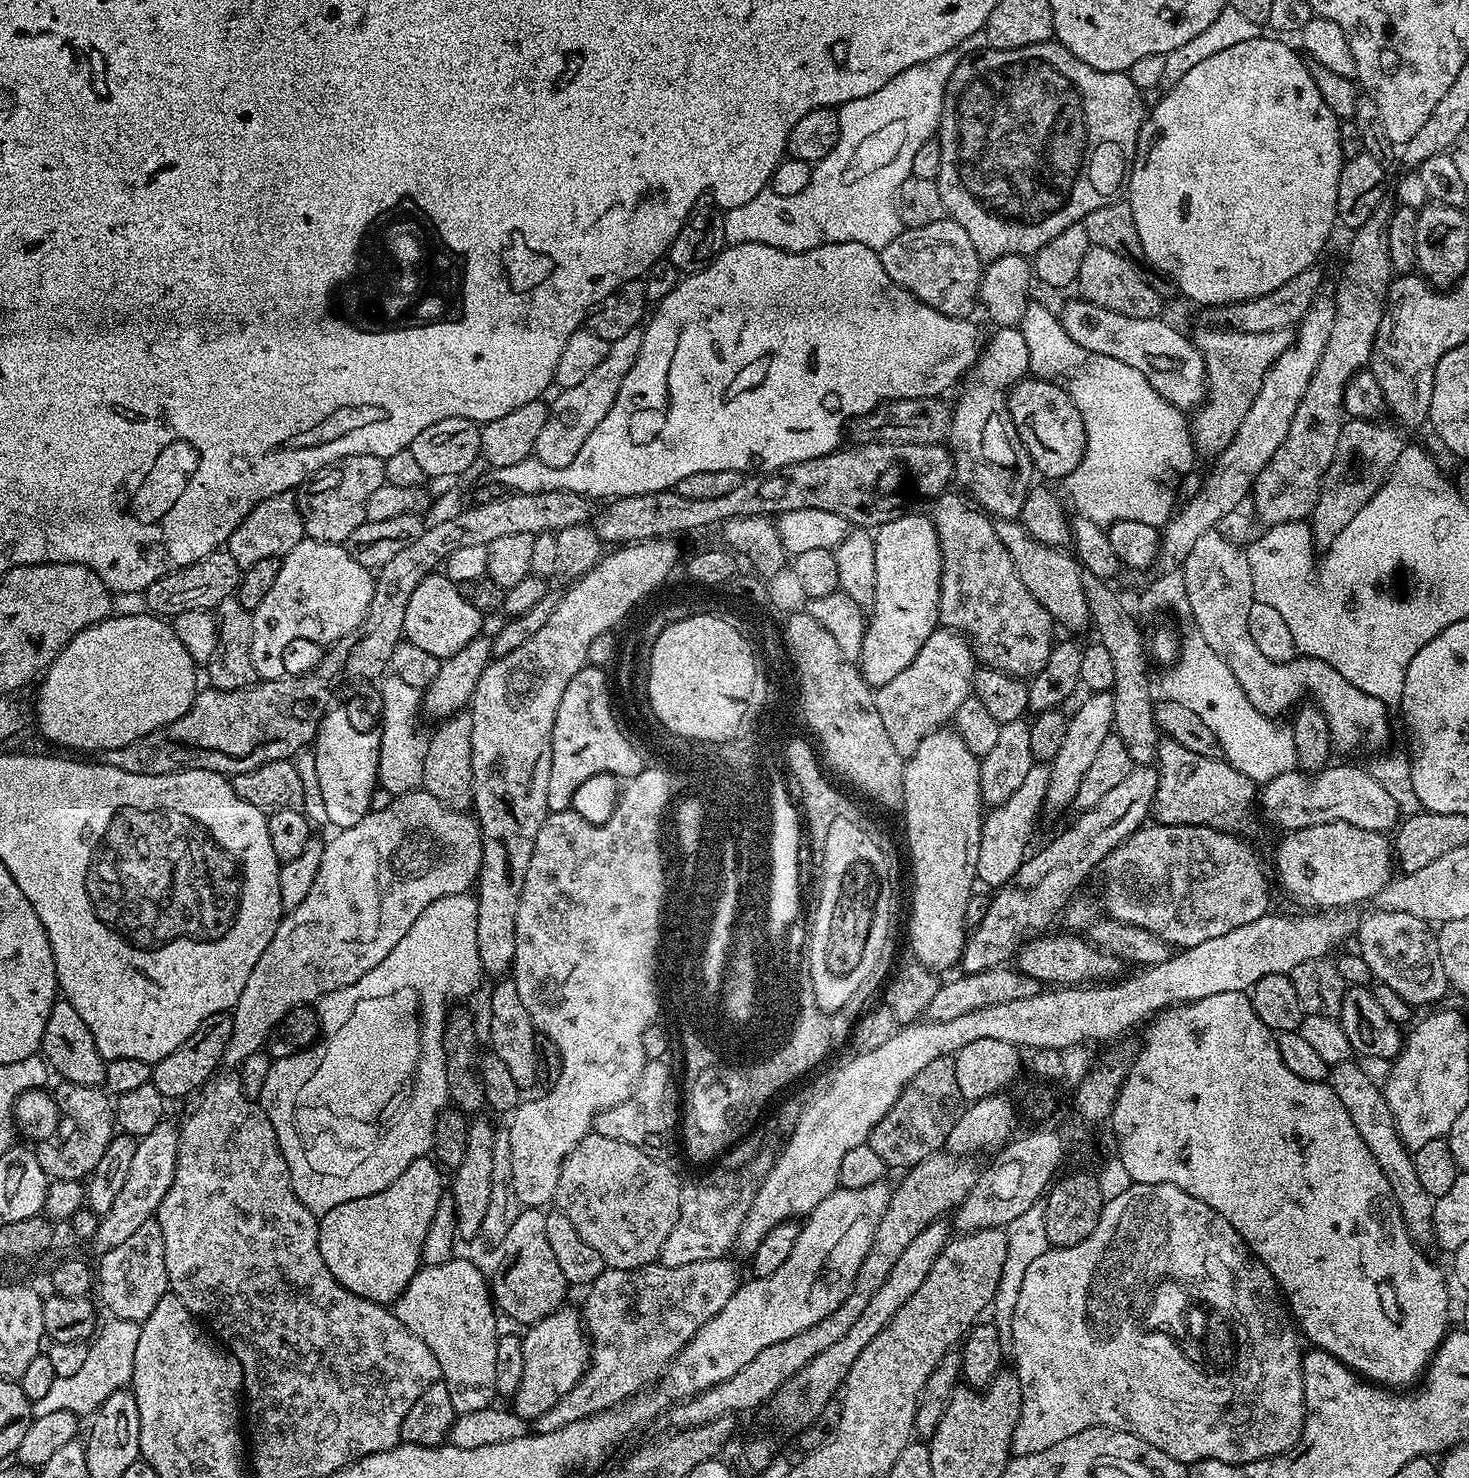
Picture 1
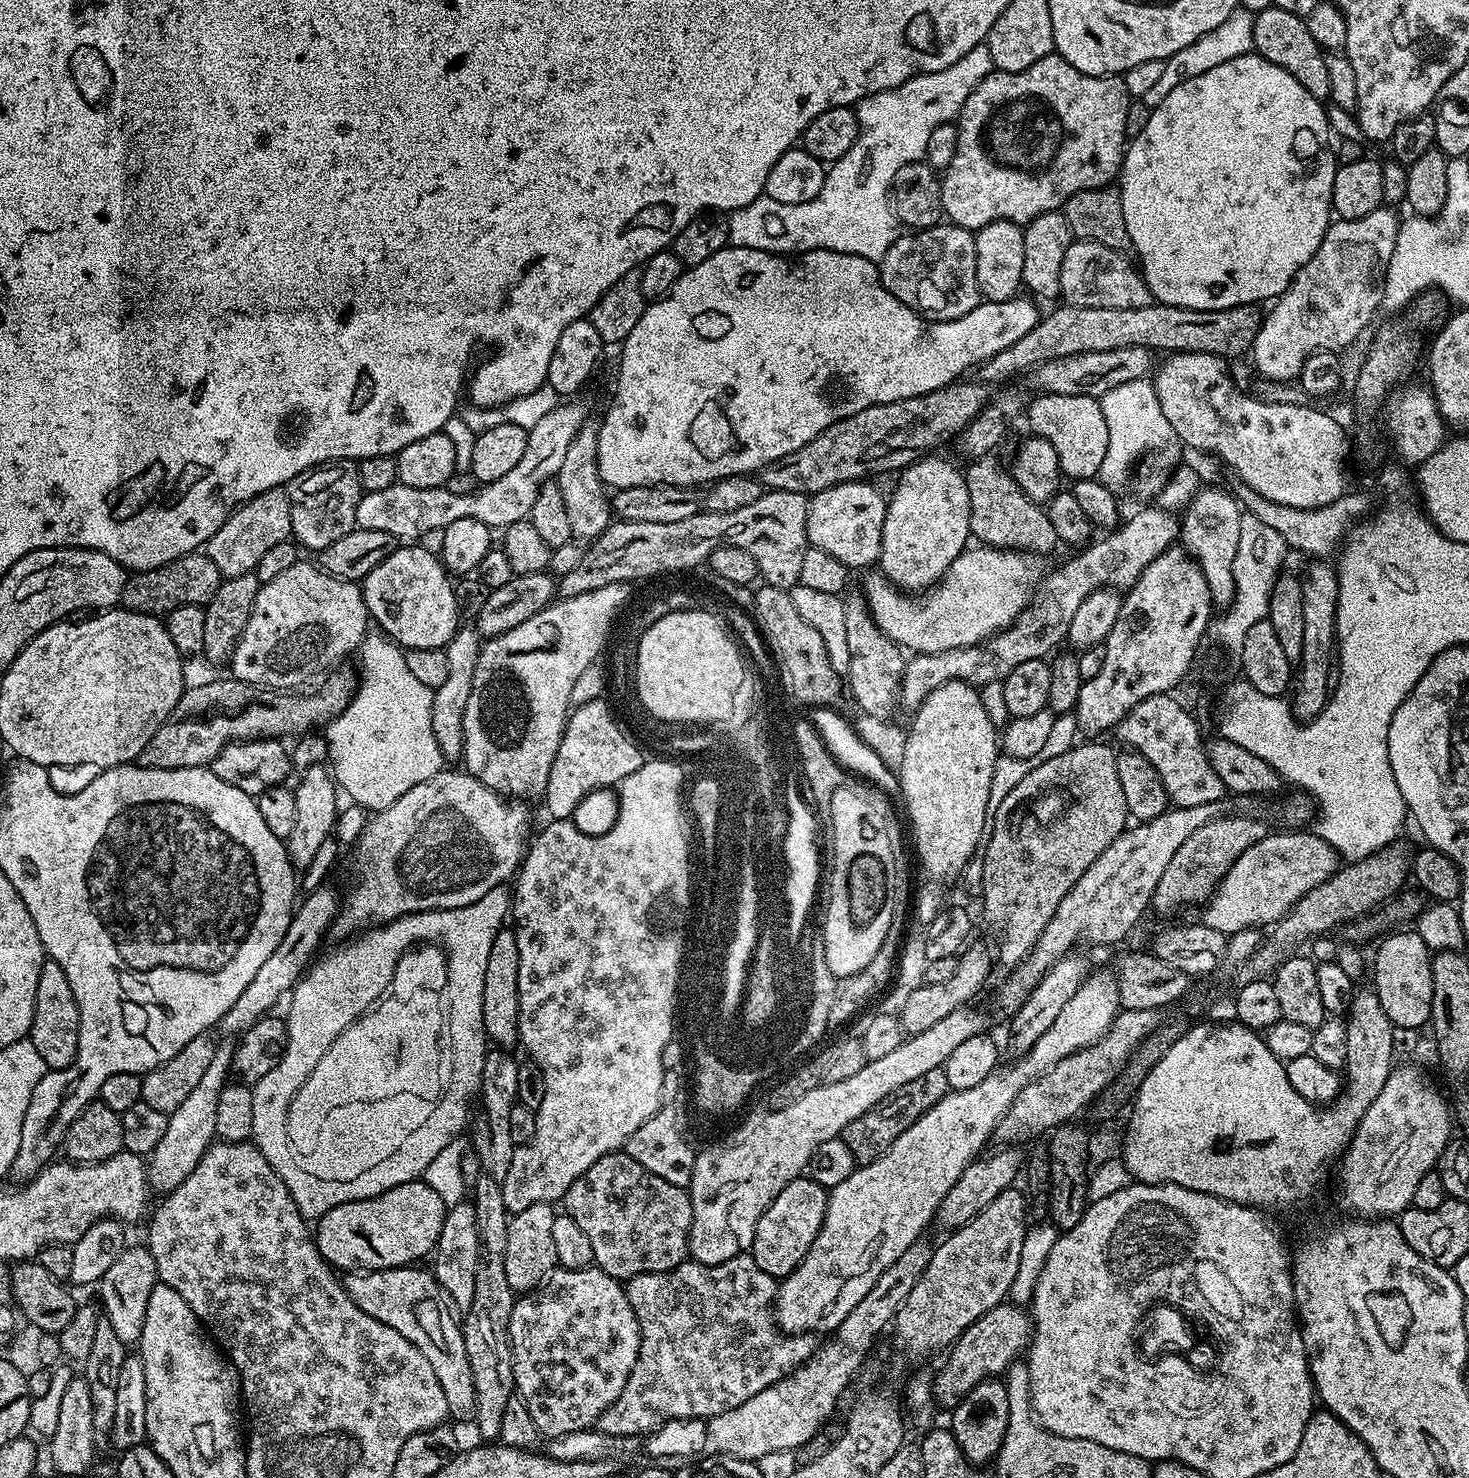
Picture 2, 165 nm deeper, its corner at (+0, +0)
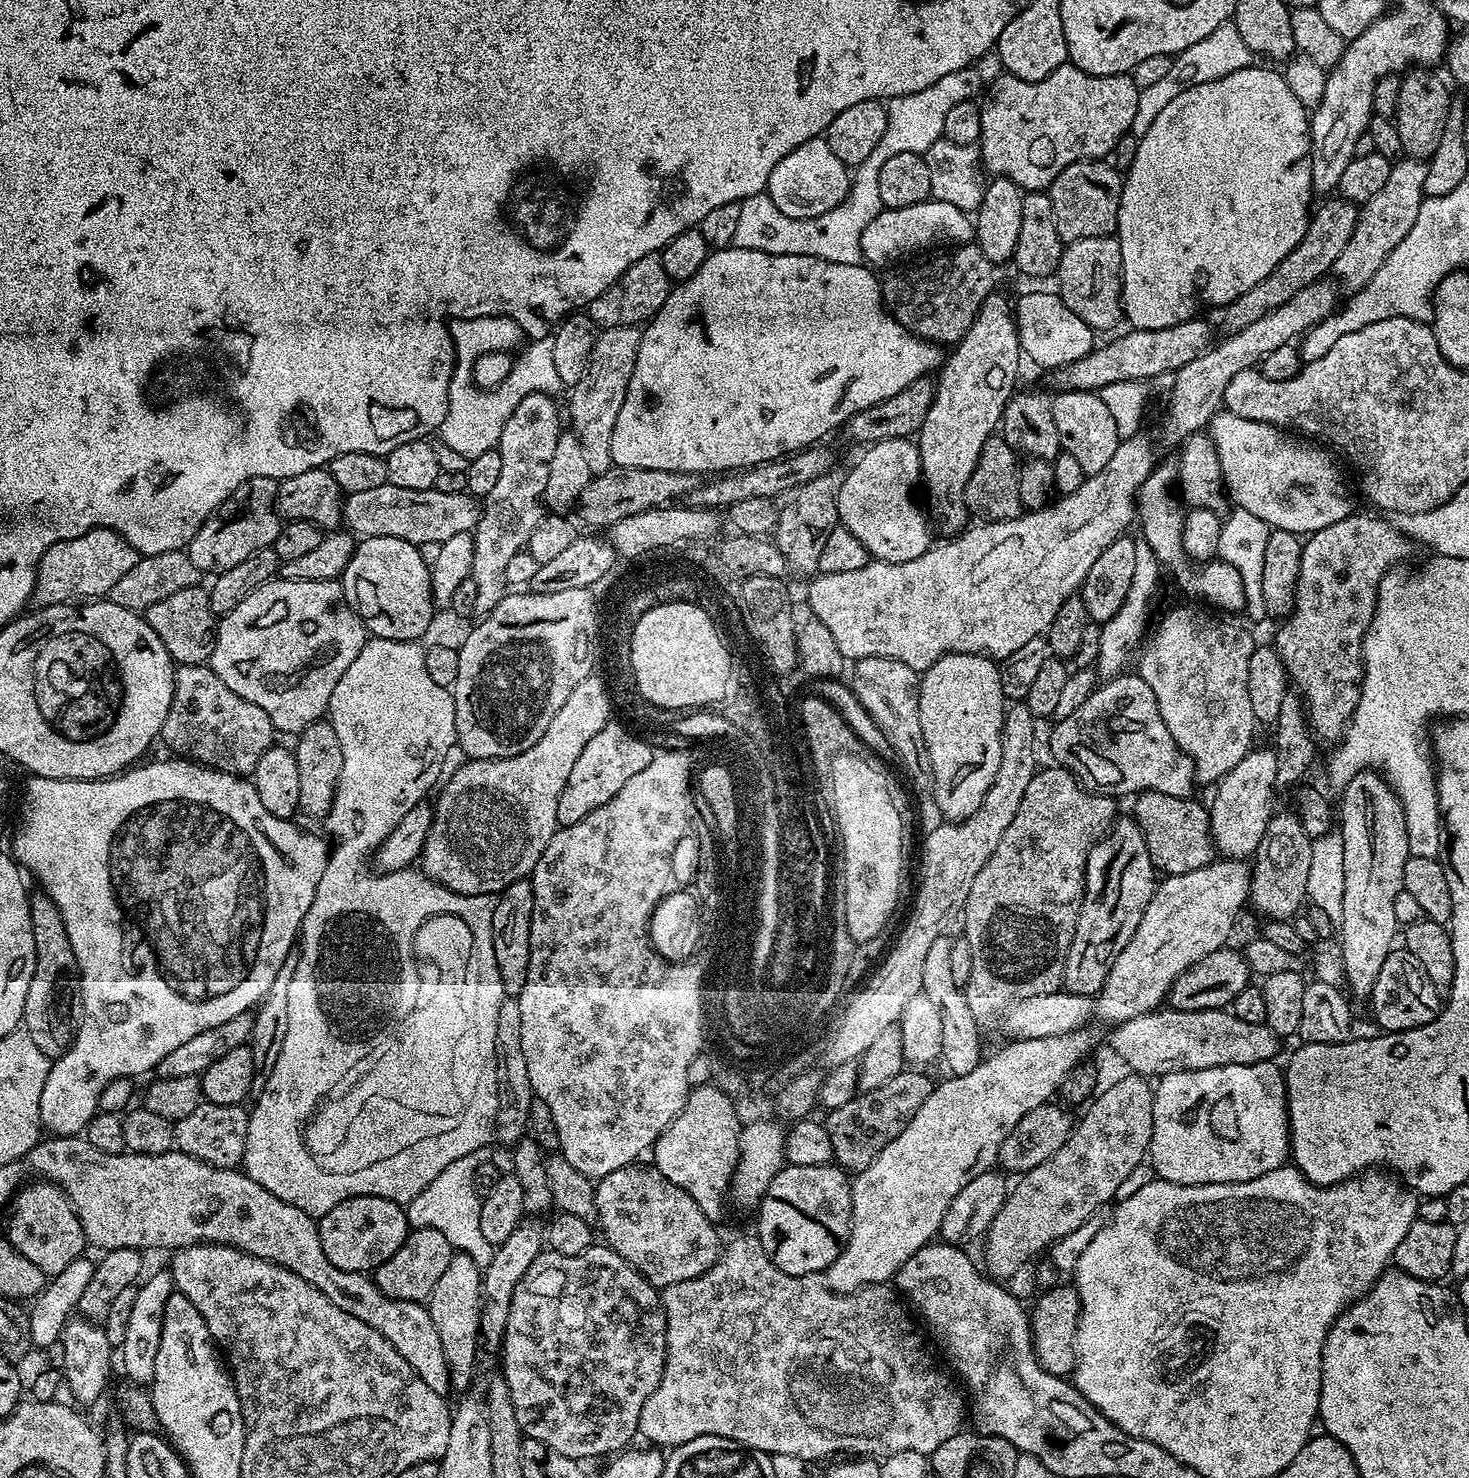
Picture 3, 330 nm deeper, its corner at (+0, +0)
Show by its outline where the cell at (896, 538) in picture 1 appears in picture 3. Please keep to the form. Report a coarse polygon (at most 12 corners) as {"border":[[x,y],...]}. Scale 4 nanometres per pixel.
{"border":[[986,297],[935,377],[918,447],[946,534],[1018,388],[1013,301]]}

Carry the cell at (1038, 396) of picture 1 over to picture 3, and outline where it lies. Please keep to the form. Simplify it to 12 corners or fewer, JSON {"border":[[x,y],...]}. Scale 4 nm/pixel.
{"border":[[1057,392],[1061,449],[1086,474],[1114,458],[1122,437],[1103,395]]}

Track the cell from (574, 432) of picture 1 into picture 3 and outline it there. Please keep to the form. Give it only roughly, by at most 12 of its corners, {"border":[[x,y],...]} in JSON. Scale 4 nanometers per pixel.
{"border":[[386,483],[347,494],[360,538],[439,546],[480,520],[467,492]]}

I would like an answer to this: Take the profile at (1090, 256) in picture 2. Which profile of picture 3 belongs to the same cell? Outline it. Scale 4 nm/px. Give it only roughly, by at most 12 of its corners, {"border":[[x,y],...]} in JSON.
{"border":[[1115,235],[1065,247],[1058,295],[1097,333],[1124,320]]}

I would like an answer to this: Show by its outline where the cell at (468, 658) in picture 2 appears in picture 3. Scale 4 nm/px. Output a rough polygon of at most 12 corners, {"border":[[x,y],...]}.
{"border":[[547,392],[502,426],[470,579],[477,617],[508,595],[506,566],[546,515],[562,412]]}

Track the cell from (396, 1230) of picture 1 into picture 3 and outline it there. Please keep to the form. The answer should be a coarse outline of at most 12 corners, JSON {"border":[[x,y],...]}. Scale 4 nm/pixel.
{"border":[[350,1197],[319,1217],[338,1270],[375,1273],[410,1231],[401,1205]]}

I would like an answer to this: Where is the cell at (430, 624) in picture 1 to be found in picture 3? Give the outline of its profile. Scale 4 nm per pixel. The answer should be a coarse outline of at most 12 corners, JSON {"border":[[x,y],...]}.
{"border":[[365,536],[344,597],[378,640],[432,624],[431,567],[417,545]]}

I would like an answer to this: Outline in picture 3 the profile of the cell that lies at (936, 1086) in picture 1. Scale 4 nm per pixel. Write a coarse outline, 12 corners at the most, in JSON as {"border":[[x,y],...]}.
{"border":[[894,1074],[823,1117],[832,1159],[849,1174],[918,1114],[934,1080]]}

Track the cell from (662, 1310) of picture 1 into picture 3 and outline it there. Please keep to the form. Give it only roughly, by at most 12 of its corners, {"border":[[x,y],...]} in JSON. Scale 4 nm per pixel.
{"border":[[759,1235],[660,1292],[639,1435],[930,1454],[966,1420],[895,1287]]}

